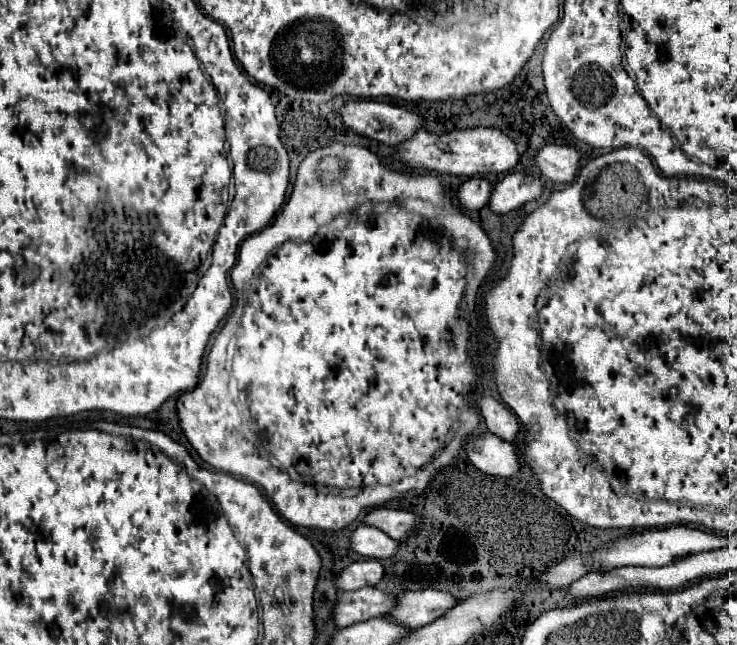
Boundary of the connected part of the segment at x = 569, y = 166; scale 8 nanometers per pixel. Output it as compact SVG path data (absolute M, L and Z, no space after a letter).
M547 144L537 152L537 166L541 168L543 176L553 182L573 182L579 172L581 154L569 146Z

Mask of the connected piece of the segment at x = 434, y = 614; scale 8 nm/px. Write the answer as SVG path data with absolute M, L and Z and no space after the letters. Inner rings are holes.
M431 588L419 592L403 592L397 596L397 608L391 612L391 616L409 628L423 628L443 616L443 612L449 612L457 602L459 600L449 592Z

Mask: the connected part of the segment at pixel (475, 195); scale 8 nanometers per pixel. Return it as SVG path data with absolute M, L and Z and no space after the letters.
M471 178L459 188L459 202L467 210L479 210L487 206L487 198L491 198L493 184L485 178Z

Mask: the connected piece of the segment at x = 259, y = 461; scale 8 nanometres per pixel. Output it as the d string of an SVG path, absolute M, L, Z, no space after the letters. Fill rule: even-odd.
M337 142L309 152L307 158L299 164L293 192L281 214L275 218L271 226L267 226L259 234L249 236L240 246L237 265L230 271L230 279L236 291L235 305L227 317L224 328L217 334L211 346L211 352L207 356L205 376L201 378L197 388L181 394L177 400L179 424L189 444L215 470L223 470L255 486L261 486L267 492L269 500L275 504L275 508L293 526L301 528L319 528L331 532L343 530L369 508L381 506L389 500L422 494L438 471L457 462L463 442L469 434L477 432L473 428L471 432L465 432L465 436L454 437L447 445L451 438L449 434L453 426L459 422L459 414L467 408L467 396L475 384L475 368L469 362L467 354L469 322L463 318L467 310L465 274L472 265L472 284L483 284L492 268L491 248L493 248L491 238L487 236L483 226L477 220L465 216L461 208L453 204L451 194L439 176L395 172L387 168L381 162L381 158L365 146L351 146ZM289 376L291 376L291 404L283 404L283 384L287 386ZM251 442L257 446L261 456L269 460L277 458L279 464L261 458Z

